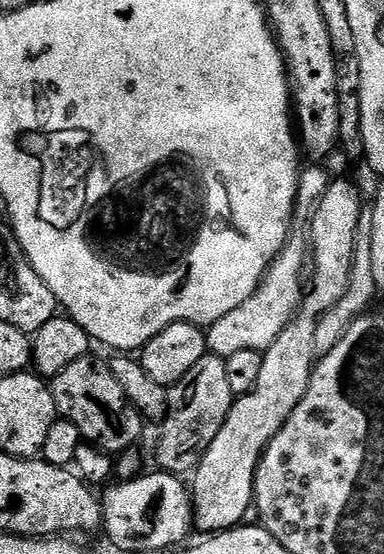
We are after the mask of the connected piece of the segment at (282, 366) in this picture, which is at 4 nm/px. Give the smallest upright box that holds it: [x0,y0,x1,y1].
[191,179,363,533]

